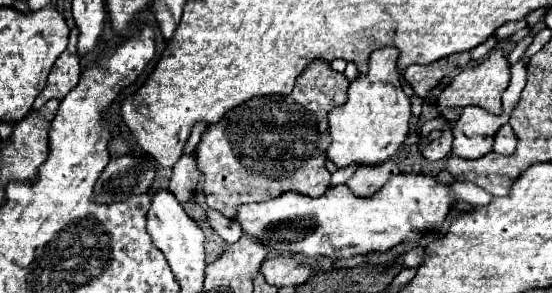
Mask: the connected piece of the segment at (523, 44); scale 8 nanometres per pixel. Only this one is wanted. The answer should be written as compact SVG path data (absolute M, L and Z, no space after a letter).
M530 31L530 33L528 33L528 37L526 37L524 41L520 41L520 43L514 47L514 51L508 55L508 63L510 63L510 65L514 65L514 63L522 57L522 53L526 51L526 47L532 43L532 37L534 37L534 33Z

